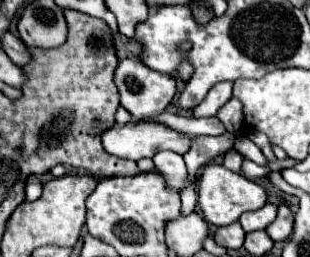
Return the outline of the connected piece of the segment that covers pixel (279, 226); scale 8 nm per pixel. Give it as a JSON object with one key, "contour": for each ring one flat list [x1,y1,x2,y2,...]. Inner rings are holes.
{"contour":[[278,205,278,215,276,219,266,227,266,233,274,239,274,241,286,241,288,235,292,233,294,227,294,215,286,205]]}

